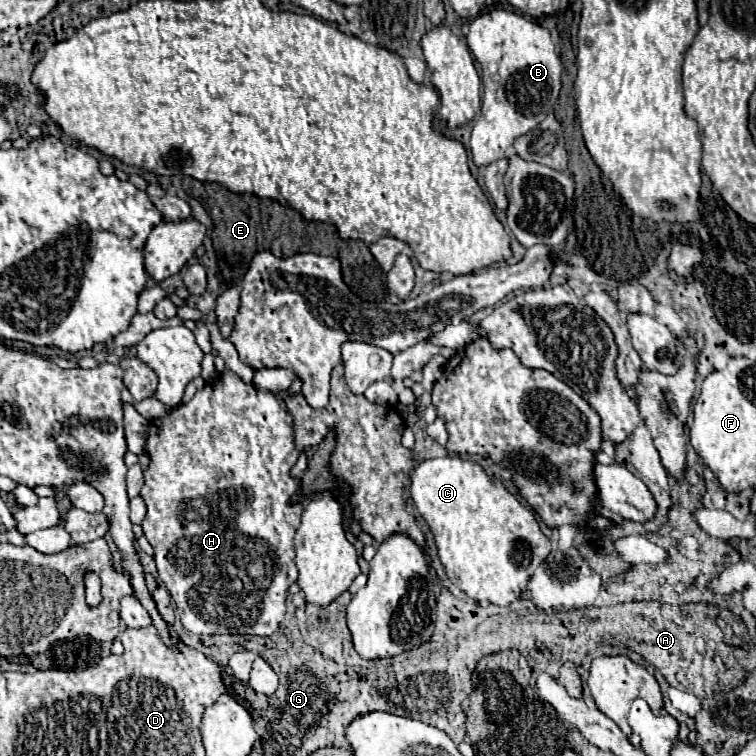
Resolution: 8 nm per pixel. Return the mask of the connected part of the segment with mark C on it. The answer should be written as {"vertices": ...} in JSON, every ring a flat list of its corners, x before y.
{"vertices":[[458,455,422,461,412,473,410,495,418,513,434,533,438,557,448,579,476,601,490,601,492,605,500,607,510,605,522,595,528,579,550,553,550,541,540,531,534,513,526,509,512,493,508,493,498,479,488,477,480,465,464,461]]}

